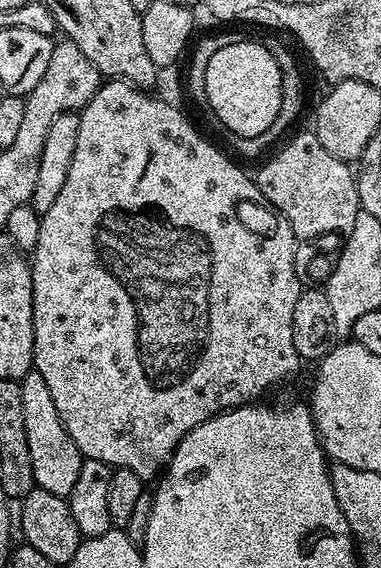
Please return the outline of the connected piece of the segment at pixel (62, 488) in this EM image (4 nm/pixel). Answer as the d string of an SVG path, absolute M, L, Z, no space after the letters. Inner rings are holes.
M32 369L19 381L23 388L23 424L27 424L27 448L31 448L31 472L35 472L40 489L68 499L71 488L75 488L75 480L79 480L79 468L83 461L79 448L75 448L75 440L67 436L67 428L63 428L63 420L59 420L59 412L55 412L51 392L47 392L43 376Z

